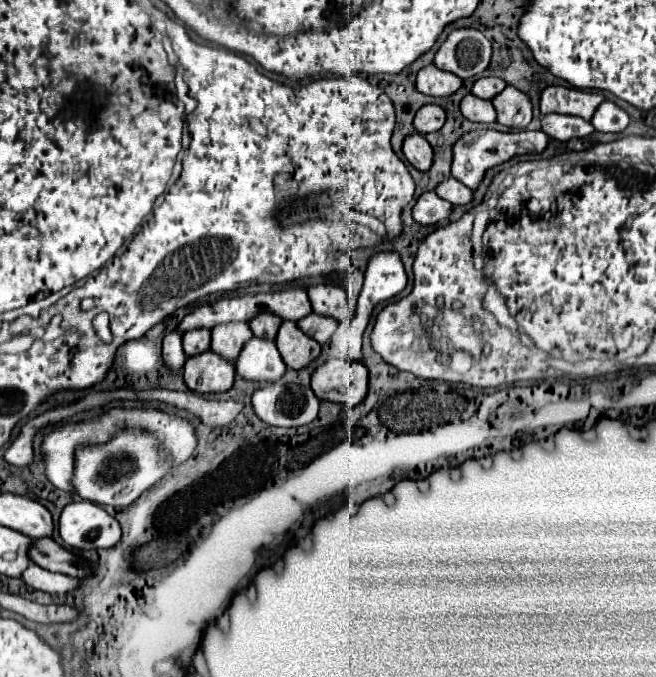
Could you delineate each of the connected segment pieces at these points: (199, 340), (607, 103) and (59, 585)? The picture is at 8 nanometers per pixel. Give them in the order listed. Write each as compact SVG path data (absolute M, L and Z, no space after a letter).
M195 328L195 330L183 334L183 350L187 356L195 356L195 354L209 350L209 344L211 344L209 328Z
M603 100L591 118L591 124L599 132L623 132L629 124L629 114L611 100Z
M33 562L23 570L21 580L27 586L35 588L35 590L51 592L51 594L65 594L65 592L71 592L71 590L75 590L79 586L79 580L77 578L43 570L37 564L33 564Z

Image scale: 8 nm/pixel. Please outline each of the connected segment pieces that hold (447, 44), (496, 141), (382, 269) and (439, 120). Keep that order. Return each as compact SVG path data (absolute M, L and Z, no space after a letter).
M455 28L441 42L435 54L435 66L457 74L459 78L471 78L483 72L491 60L489 40L475 28Z
M473 130L463 134L455 144L453 144L453 160L451 160L451 176L463 182L467 188L475 190L485 174L485 170L507 162L509 158L525 152L541 152L547 146L549 136L545 132L531 132L531 130L509 130L509 132L499 132L499 130Z
M381 250L381 252L375 252L369 262L367 262L367 270L365 270L365 282L363 282L363 290L359 294L359 302L357 302L357 310L349 322L351 326L351 346L349 346L349 360L361 360L361 338L363 338L363 332L367 328L367 322L369 322L369 316L371 316L371 310L377 302L381 300L387 300L395 294L399 294L407 284L407 274L403 270L403 262L401 262L401 256L395 252L395 250Z
M425 104L417 110L413 126L419 134L429 134L445 124L445 110L437 104Z

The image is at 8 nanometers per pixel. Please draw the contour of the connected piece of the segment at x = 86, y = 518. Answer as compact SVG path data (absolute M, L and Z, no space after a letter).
M71 502L59 518L59 534L73 550L111 548L121 538L119 522L93 502Z

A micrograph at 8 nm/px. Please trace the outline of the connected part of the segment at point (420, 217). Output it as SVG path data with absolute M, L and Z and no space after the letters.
M433 190L423 192L411 210L413 220L419 224L437 224L437 222L445 220L449 212L451 212L451 204L443 198L439 198Z

